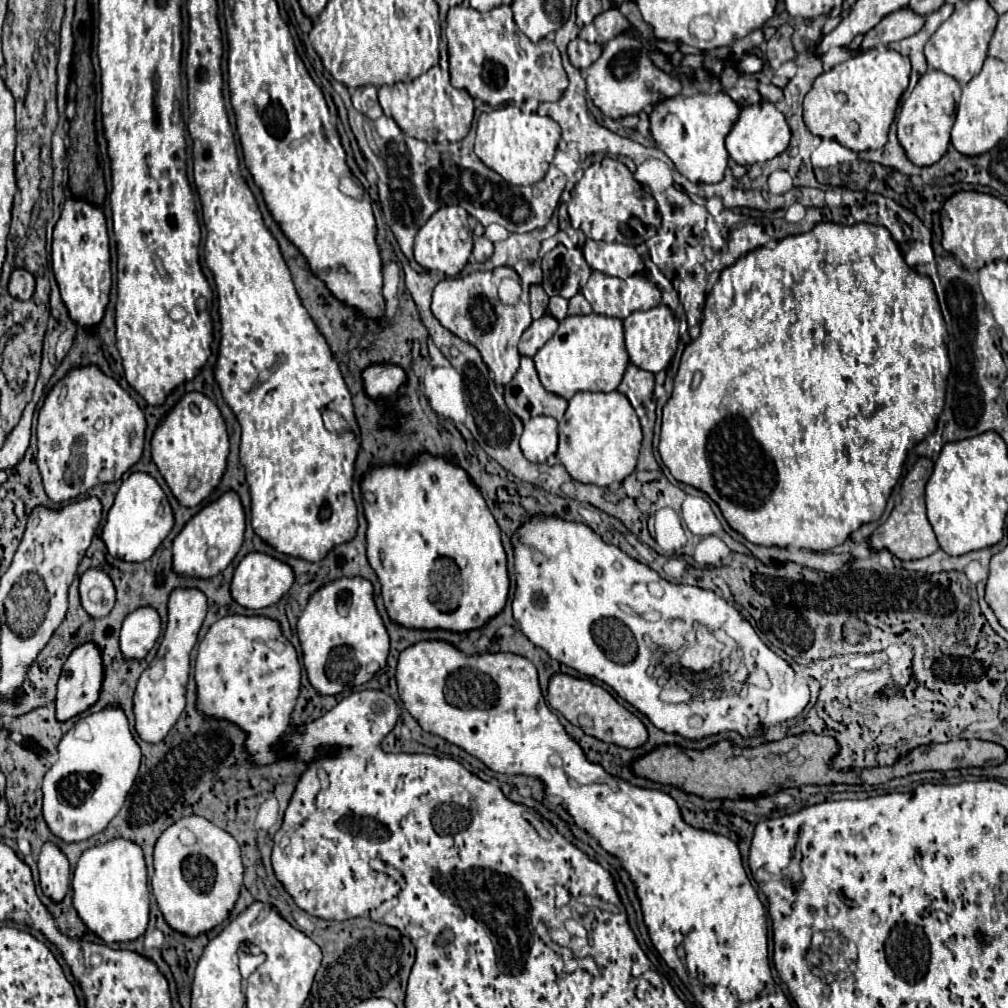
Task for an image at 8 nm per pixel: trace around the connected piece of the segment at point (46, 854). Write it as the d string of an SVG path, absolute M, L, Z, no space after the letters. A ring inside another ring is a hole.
M45 842L37 860L41 874L41 890L45 896L53 900L63 900L69 888L71 866L67 856L55 842Z

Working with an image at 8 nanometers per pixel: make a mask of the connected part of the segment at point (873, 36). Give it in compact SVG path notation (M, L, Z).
M901 8L889 16L885 16L871 32L865 34L863 44L861 44L861 52L865 52L867 48L873 48L877 44L889 44L895 40L903 40L909 38L913 34L917 34L925 24L925 18L917 12L913 12L911 8Z

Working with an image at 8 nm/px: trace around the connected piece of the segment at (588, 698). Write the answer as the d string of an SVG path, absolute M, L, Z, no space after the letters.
M555 674L549 682L547 702L551 708L561 712L571 724L581 726L581 730L601 742L611 742L621 748L639 748L647 742L647 728L645 724L625 710L605 688L593 684L591 680L573 678L567 674Z

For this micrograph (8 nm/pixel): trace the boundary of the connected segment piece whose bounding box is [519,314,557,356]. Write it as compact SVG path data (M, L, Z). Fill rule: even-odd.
M541 316L539 320L533 320L529 330L521 336L519 342L519 354L521 356L535 356L535 352L557 332L557 320L553 316Z

